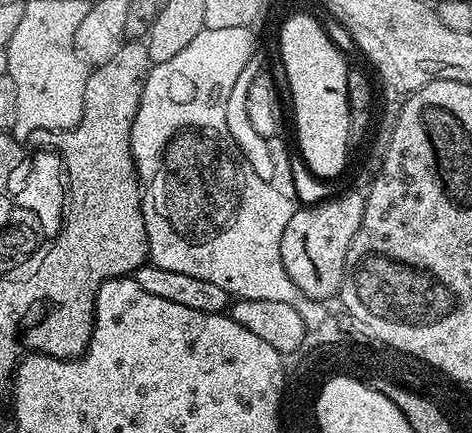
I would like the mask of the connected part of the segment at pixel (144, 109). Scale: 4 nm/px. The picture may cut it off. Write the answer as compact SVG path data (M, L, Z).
M204 27L201 34L197 34L197 38L193 38L193 42L189 42L189 46L185 46L185 50L181 50L181 54L177 54L174 58L169 58L169 62L161 62L160 64L152 67L151 73L147 76L147 81L143 87L141 94L141 106L137 110L137 118L133 122L133 130L131 131L131 149L133 150L133 158L135 159L135 169L139 172L139 182L143 189L143 217L145 218L145 230L147 231L147 250L149 253L150 263L161 266L163 270L177 270L177 274L190 274L192 278L202 278L205 282L214 282L216 286L221 286L223 289L232 296L240 300L252 300L253 298L261 298L269 302L289 302L290 304L297 305L300 312L308 321L316 317L316 301L301 299L301 294L297 290L297 286L289 278L289 274L285 270L285 266L281 262L281 234L285 234L285 226L289 226L289 218L293 218L297 204L294 199L285 194L281 194L278 190L273 190L273 186L268 186L263 179L257 174L257 170L253 170L253 166L243 157L243 151L237 146L237 142L229 134L229 122L225 118L225 106L229 102L229 94L233 90L233 86L237 82L237 74L241 74L241 70L245 70L245 62L249 62L252 56L256 55L257 48L255 48L255 36L251 33L250 27L246 28L209 28Z

